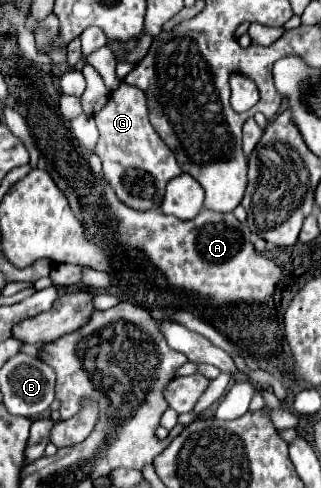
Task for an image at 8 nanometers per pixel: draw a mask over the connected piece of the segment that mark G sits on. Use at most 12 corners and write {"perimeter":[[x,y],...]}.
{"perimeter":[[121,84],[93,116],[95,154],[117,198],[157,208],[181,174],[149,122]]}

